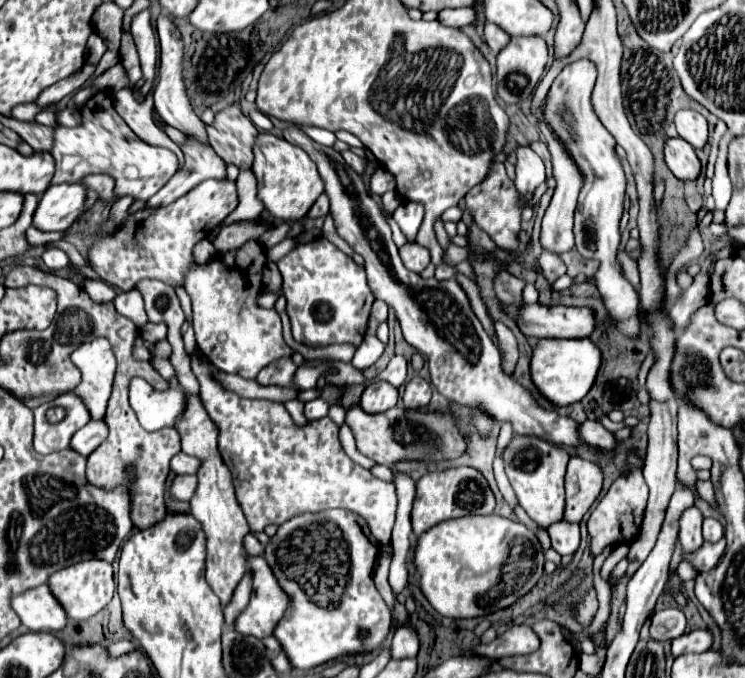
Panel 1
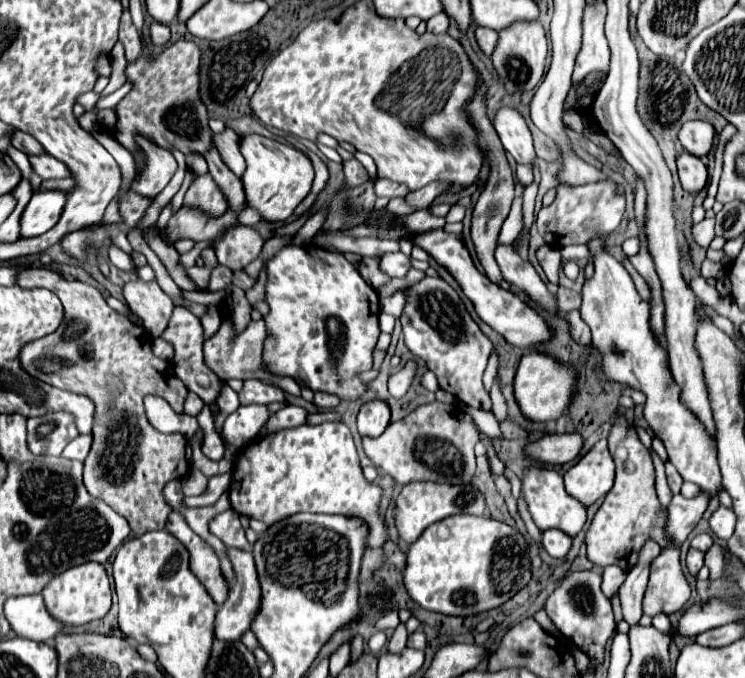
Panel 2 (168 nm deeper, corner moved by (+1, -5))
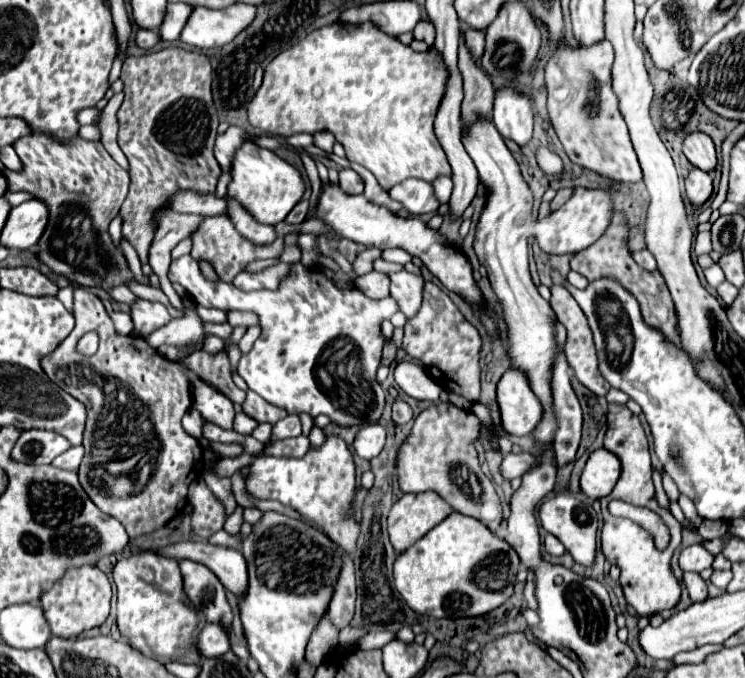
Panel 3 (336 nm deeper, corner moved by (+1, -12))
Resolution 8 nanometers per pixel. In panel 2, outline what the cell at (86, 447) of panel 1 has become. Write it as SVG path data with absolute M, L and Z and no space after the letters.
M77 435L77 437L63 449L63 457L83 461L83 459L87 457L89 449L91 449L91 435Z

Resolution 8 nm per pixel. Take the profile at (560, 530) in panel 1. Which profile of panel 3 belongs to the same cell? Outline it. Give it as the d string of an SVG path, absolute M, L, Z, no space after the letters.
M547 534L547 536L545 536L545 550L547 550L551 556L563 556L563 554L565 554L563 544L561 544L553 534Z

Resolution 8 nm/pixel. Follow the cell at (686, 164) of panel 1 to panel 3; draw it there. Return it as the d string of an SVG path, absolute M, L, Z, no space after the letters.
M693 168L685 178L685 190L687 190L689 202L693 206L701 206L713 192L711 176L699 168Z

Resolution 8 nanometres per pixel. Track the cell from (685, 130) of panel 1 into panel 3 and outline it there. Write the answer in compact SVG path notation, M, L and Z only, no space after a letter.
M693 132L685 138L683 154L695 168L701 168L705 172L711 172L717 166L713 140L703 132Z

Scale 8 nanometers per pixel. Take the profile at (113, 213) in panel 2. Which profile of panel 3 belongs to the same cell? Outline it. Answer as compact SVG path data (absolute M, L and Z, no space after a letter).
M29 134L13 144L15 152L23 160L25 170L15 172L4 169L2 174L7 178L9 192L31 192L35 198L43 200L49 208L49 224L37 244L37 258L47 264L53 272L63 274L71 282L79 286L101 286L111 288L117 284L125 284L133 274L127 268L127 262L121 250L111 242L107 226L119 214L119 208L129 190L129 174L109 156L101 142L87 142L83 138L75 138L73 142L57 142L45 134Z

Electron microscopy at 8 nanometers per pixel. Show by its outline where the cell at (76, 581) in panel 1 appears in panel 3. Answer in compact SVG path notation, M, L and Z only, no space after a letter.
M81 566L71 568L51 590L41 596L41 606L45 618L51 626L53 636L73 638L79 636L83 630L91 630L101 626L109 616L109 602L111 602L111 584L107 576L97 566Z

